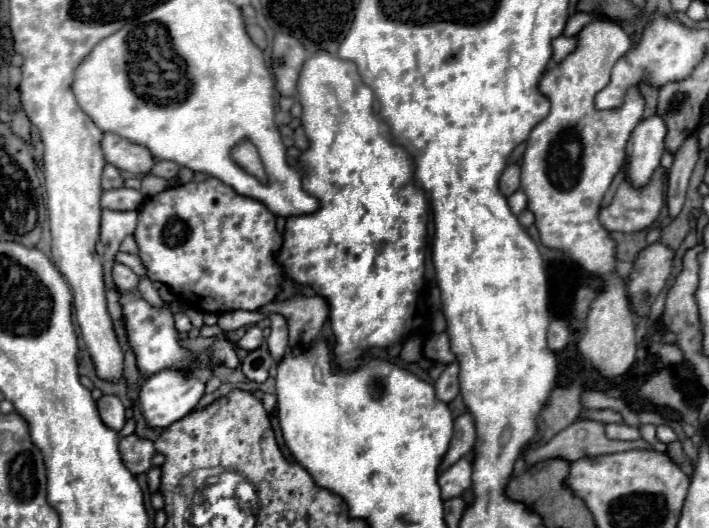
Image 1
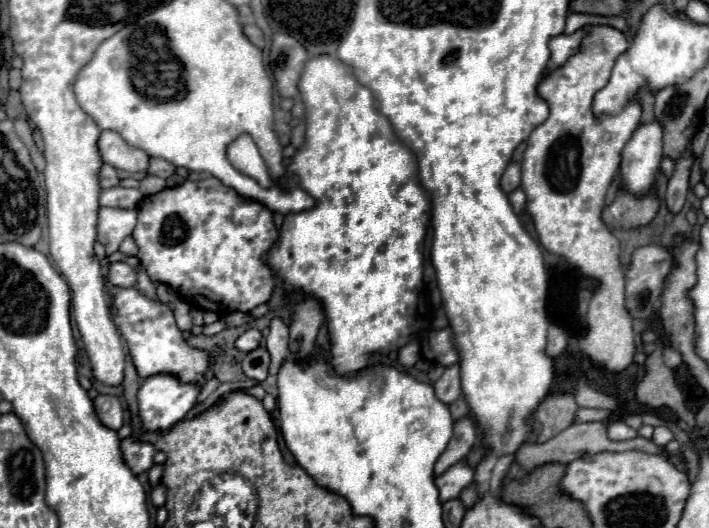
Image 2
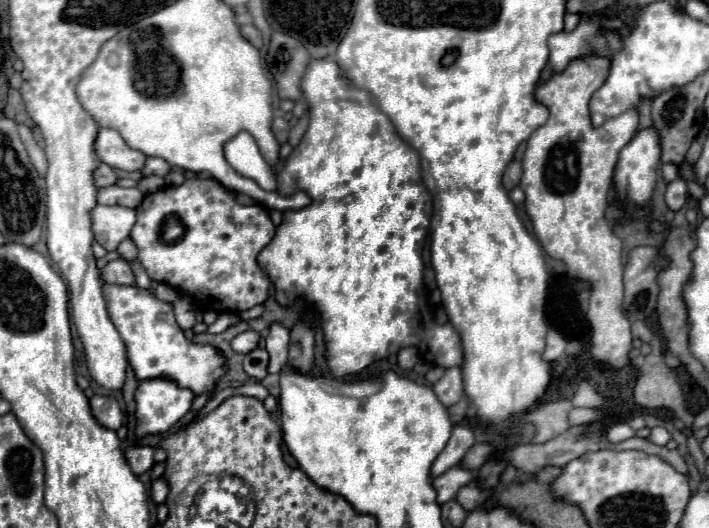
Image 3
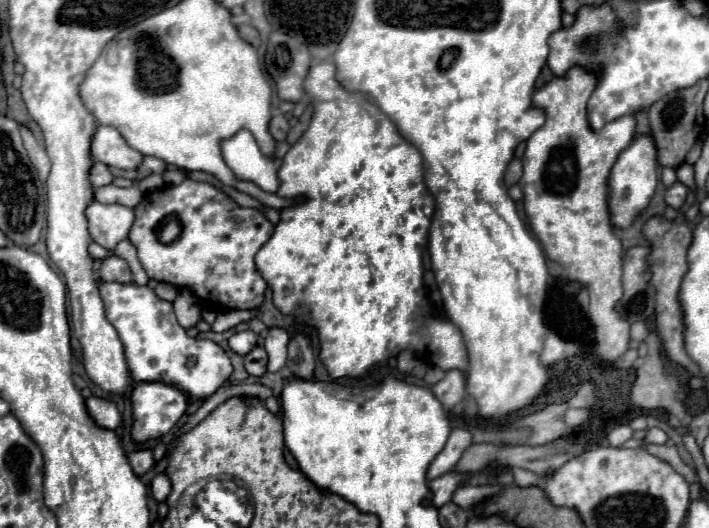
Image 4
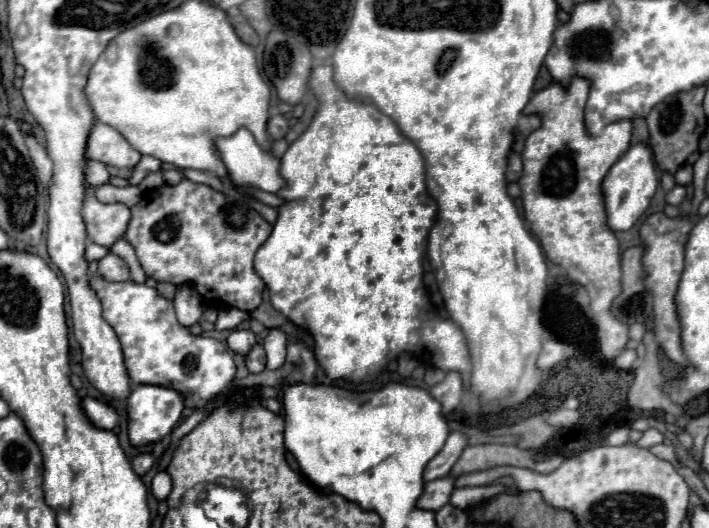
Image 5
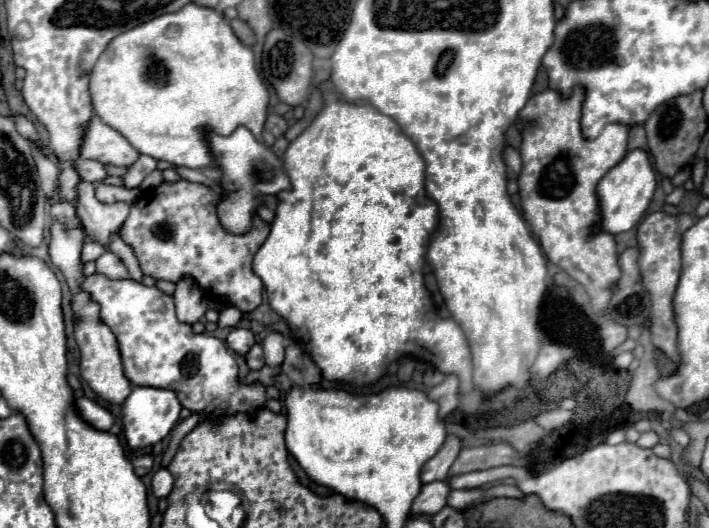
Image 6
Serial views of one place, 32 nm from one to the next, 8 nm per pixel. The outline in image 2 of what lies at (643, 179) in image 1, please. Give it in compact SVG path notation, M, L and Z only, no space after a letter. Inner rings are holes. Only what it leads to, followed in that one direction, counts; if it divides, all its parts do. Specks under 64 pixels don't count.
M652 120L648 124L640 124L624 146L620 178L622 184L638 196L648 192L654 184L654 176L662 160L662 136L662 124Z

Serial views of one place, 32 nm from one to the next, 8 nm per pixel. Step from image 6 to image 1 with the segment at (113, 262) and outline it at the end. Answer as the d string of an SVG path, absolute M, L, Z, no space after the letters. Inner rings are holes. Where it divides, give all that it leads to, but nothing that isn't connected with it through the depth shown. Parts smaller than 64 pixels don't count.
M116 264L114 270L112 270L112 276L114 276L114 284L122 292L134 292L138 288L140 278L128 266L124 266L124 264Z

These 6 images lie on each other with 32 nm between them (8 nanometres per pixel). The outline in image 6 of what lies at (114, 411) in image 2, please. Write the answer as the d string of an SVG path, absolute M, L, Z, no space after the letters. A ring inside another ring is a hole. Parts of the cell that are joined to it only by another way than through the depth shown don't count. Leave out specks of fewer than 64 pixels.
M78 398L76 400L76 406L78 406L78 410L80 410L80 414L82 414L82 418L88 422L88 424L92 424L96 430L110 430L112 428L112 424L114 424L114 414L106 408L106 406L102 406L102 404L98 404L96 400L90 400L90 398Z

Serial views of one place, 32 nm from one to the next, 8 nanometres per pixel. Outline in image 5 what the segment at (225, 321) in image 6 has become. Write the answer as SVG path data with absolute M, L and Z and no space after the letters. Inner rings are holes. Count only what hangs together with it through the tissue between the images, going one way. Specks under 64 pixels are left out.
M226 308L226 310L222 310L218 314L218 320L216 320L214 328L216 330L234 330L244 320L250 320L248 312L242 312L238 308Z

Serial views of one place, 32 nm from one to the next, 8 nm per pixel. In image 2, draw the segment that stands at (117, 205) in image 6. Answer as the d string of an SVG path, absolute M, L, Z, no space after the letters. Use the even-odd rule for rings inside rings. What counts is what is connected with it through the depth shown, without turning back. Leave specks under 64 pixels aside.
M100 208L98 240L106 246L106 256L118 250L120 242L132 234L134 226L136 226L136 210Z

